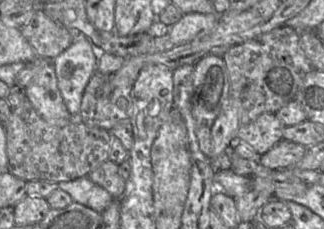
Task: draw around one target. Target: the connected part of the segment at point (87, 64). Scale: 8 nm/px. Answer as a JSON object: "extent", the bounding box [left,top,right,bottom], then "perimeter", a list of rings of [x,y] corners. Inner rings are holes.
{"extent":[44,30,99,123],"perimeter":[[[78,30],[70,31],[74,37],[73,43],[55,58],[44,59],[53,61],[57,84],[63,101],[66,105],[67,110],[71,114],[74,114],[74,116],[71,118],[71,122],[82,123],[82,119],[78,115],[78,112],[80,110],[83,93],[91,76],[98,69],[99,59],[96,58],[93,52],[94,44],[83,33]]]}

